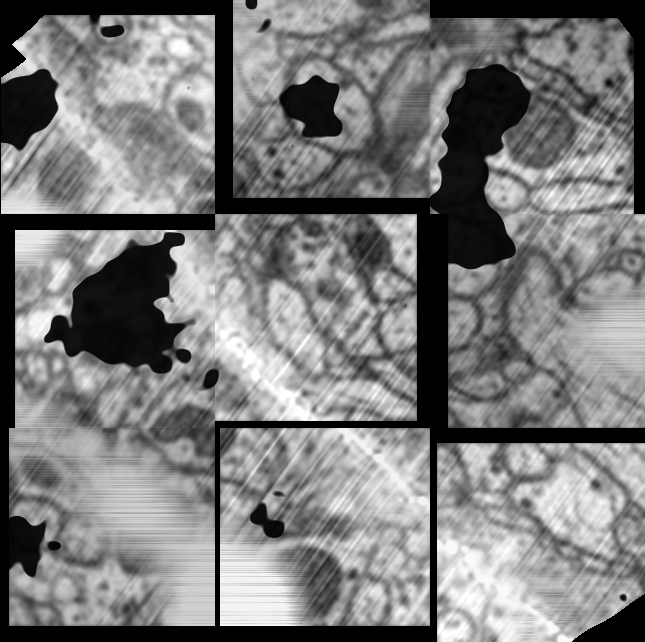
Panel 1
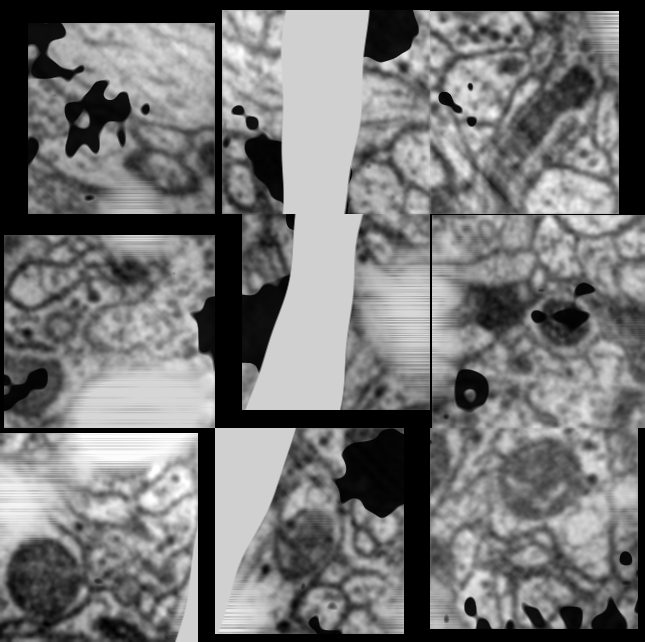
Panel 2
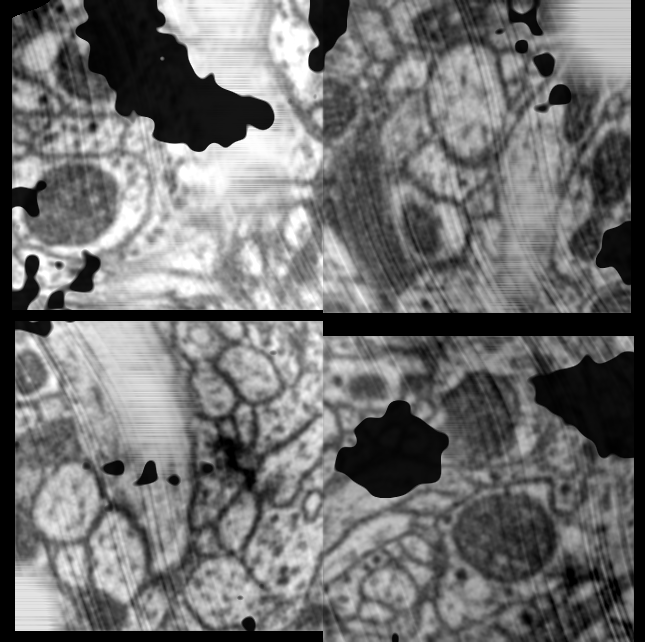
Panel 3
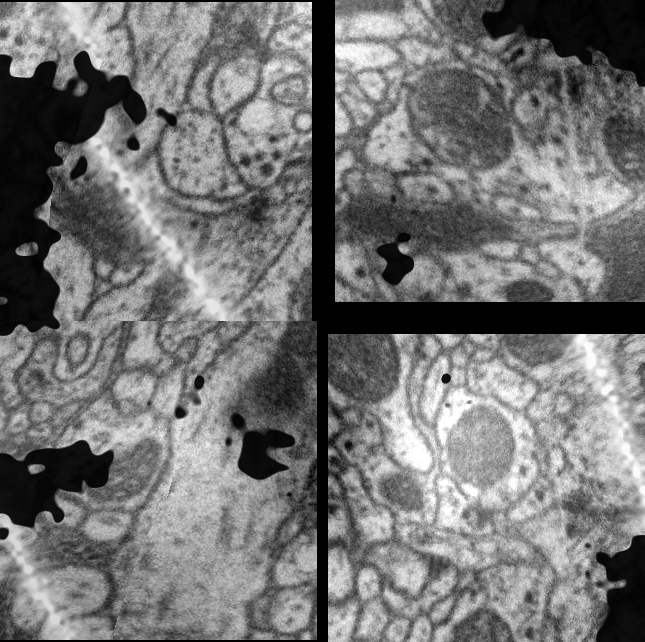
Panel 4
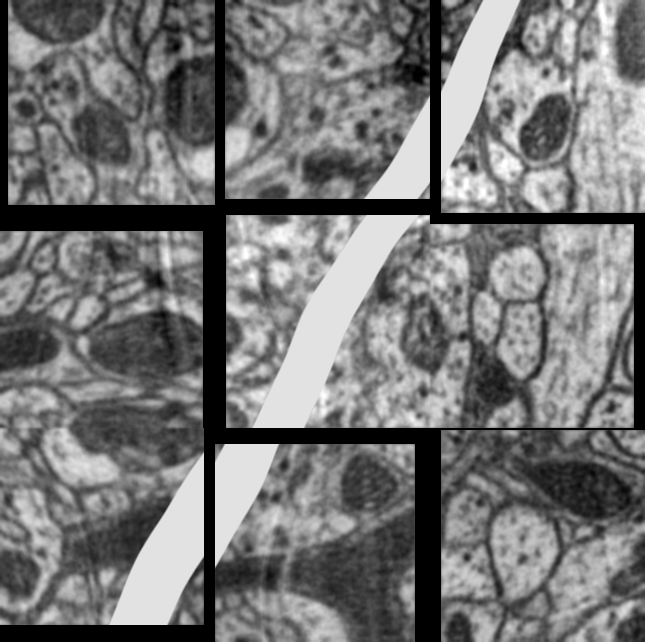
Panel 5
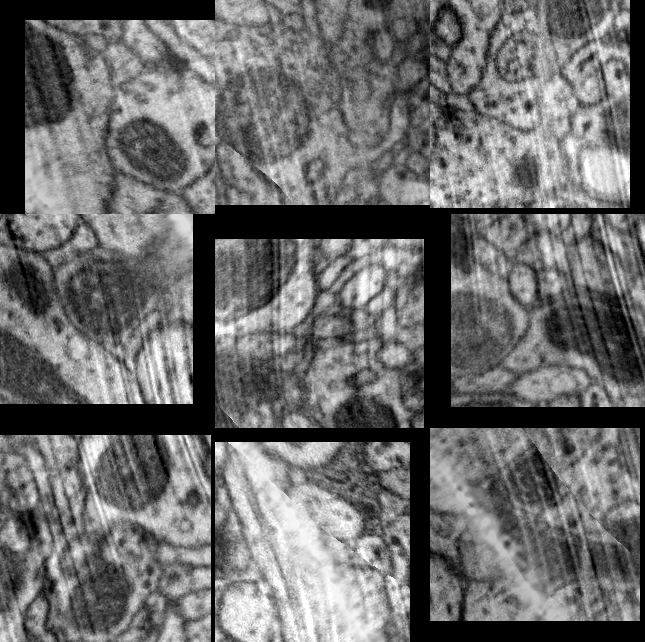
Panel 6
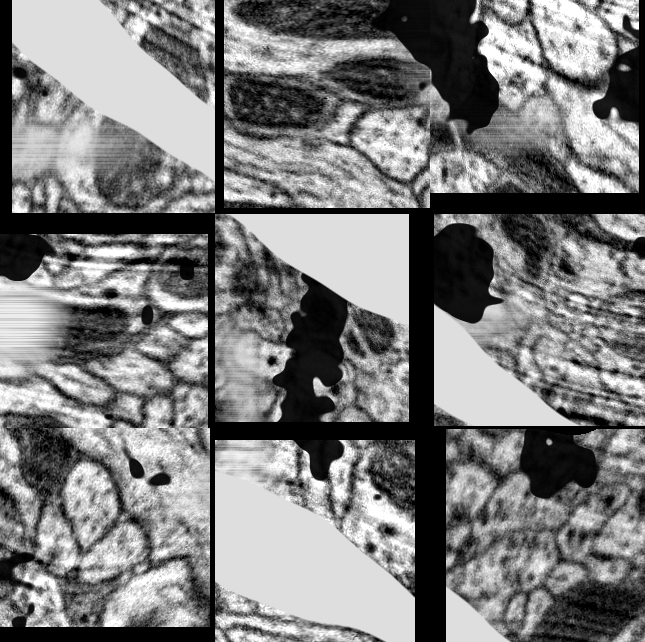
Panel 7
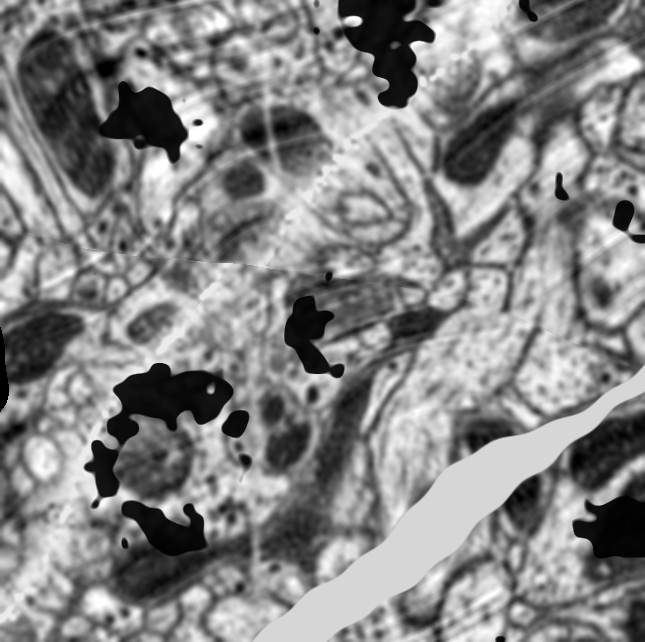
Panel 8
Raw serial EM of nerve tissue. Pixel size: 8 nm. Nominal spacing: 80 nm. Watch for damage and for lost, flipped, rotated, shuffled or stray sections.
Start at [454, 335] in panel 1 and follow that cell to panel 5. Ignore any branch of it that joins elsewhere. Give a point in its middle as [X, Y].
[523, 273]

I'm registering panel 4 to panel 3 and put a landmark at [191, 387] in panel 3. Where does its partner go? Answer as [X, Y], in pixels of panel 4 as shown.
[266, 603]

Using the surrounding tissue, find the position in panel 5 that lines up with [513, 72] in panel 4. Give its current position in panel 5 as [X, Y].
[260, 392]

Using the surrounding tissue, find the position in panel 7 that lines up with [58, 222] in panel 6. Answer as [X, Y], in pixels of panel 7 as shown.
[374, 141]

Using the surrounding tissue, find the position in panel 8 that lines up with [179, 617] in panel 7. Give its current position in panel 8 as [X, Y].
[491, 123]

